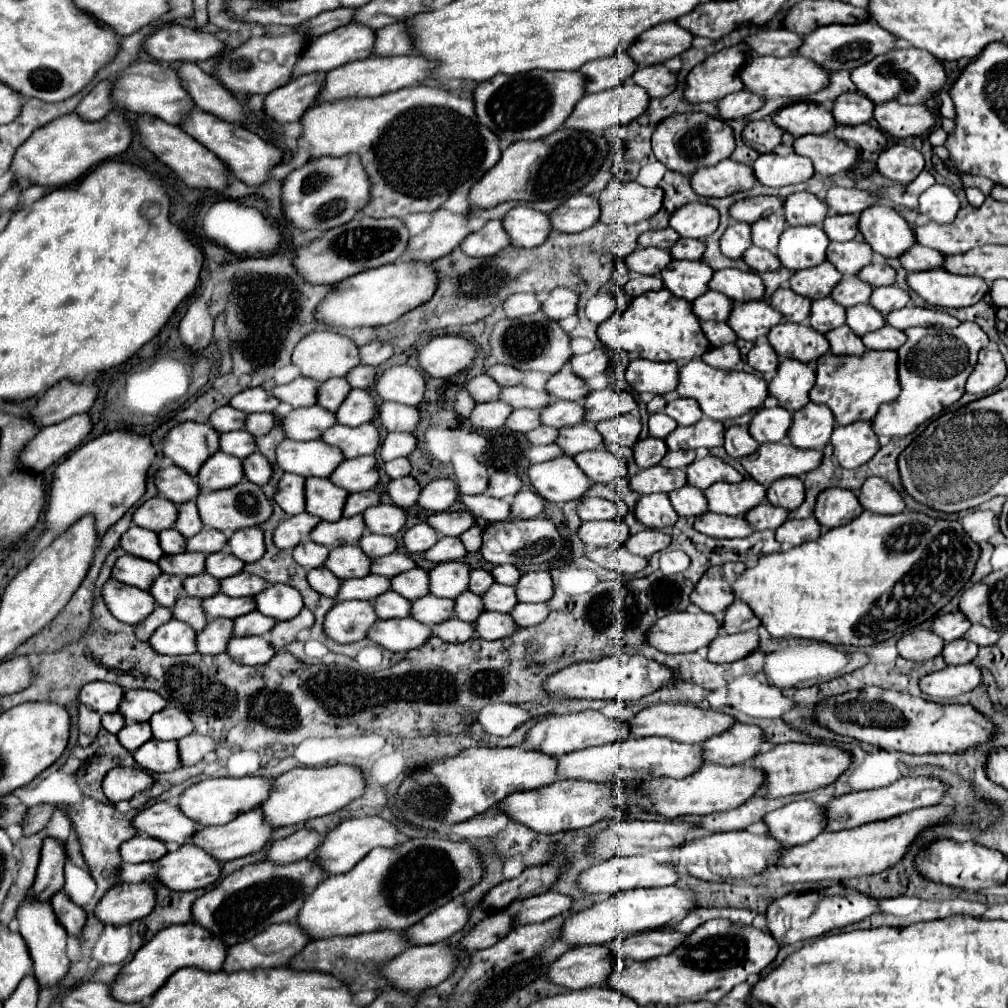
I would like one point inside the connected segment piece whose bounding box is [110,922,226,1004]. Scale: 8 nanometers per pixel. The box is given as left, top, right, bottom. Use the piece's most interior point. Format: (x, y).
(189, 946)

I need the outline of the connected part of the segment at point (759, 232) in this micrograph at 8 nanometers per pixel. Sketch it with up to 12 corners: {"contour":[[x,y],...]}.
{"contour":[[780,212],[750,224],[752,244],[774,252],[786,220]]}

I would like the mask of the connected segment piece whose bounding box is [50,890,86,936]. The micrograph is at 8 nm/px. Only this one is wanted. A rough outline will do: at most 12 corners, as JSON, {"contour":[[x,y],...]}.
{"contour":[[64,890],[50,902],[66,932],[76,936],[86,912]]}

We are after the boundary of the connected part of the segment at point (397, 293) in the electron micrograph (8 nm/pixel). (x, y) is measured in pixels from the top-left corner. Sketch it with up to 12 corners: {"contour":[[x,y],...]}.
{"contour":[[398,260],[336,284],[314,318],[384,326],[436,290],[430,264]]}

